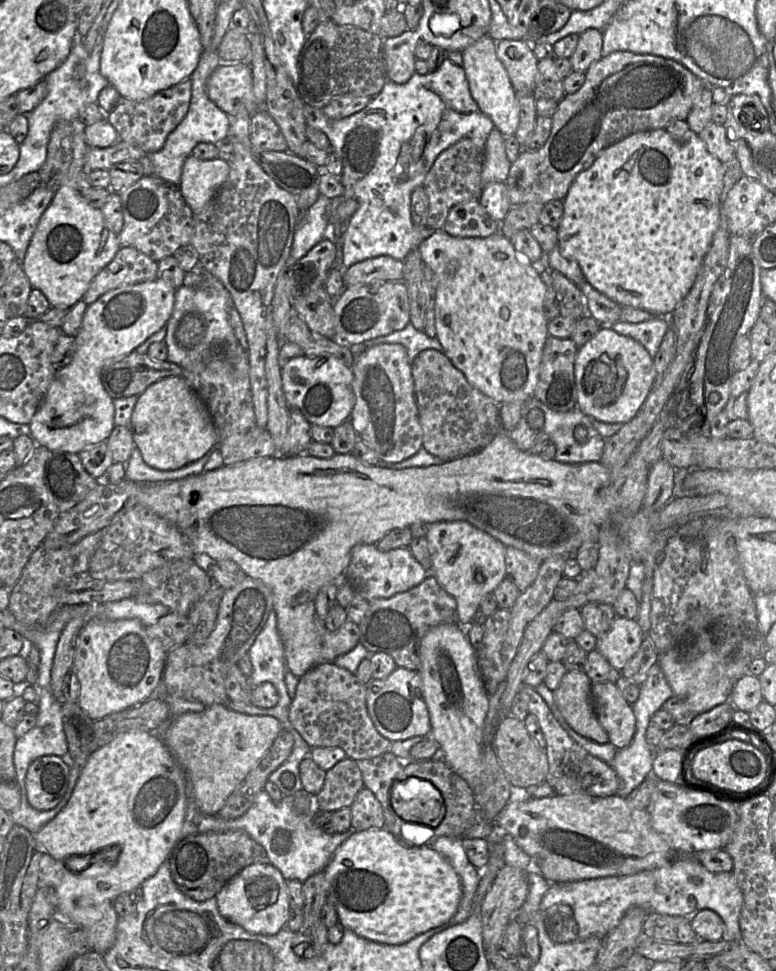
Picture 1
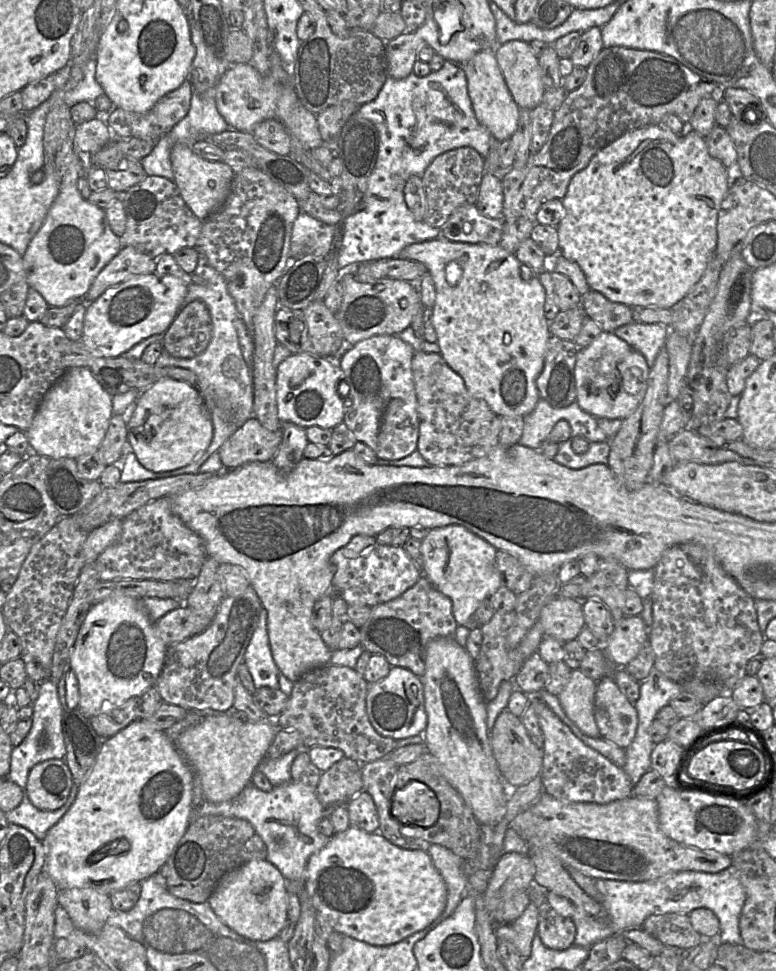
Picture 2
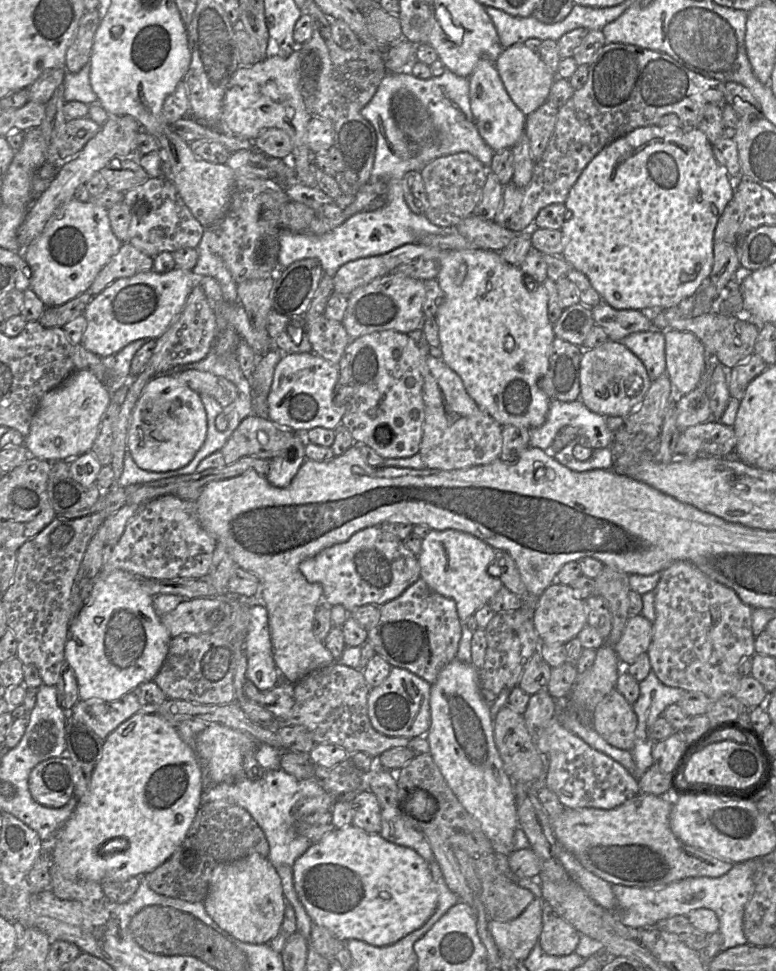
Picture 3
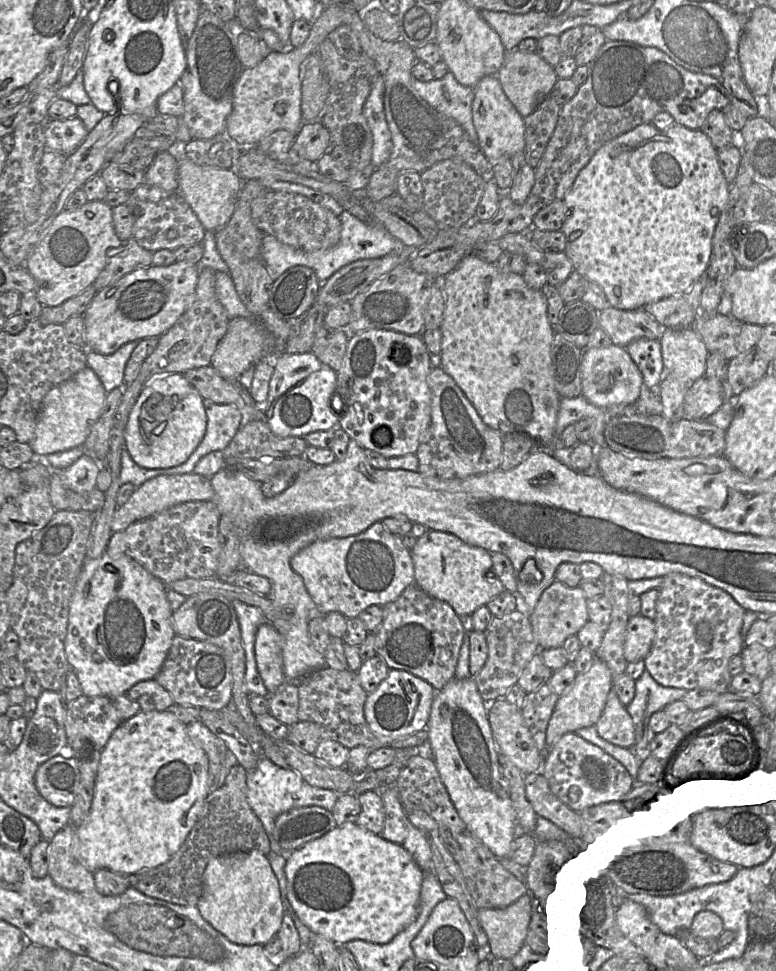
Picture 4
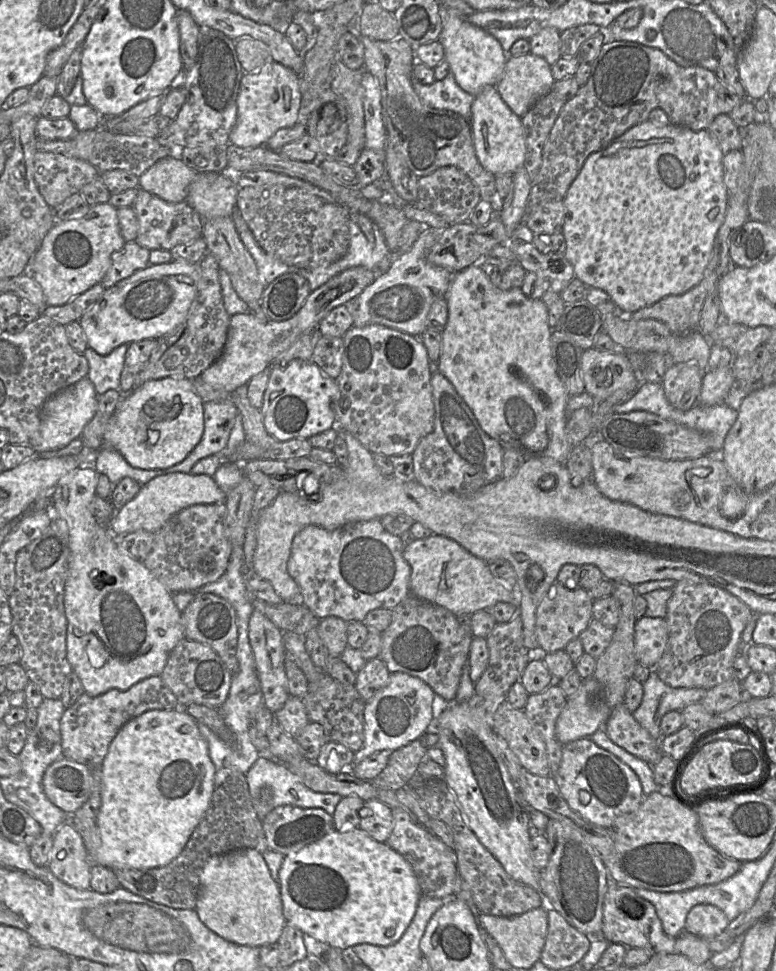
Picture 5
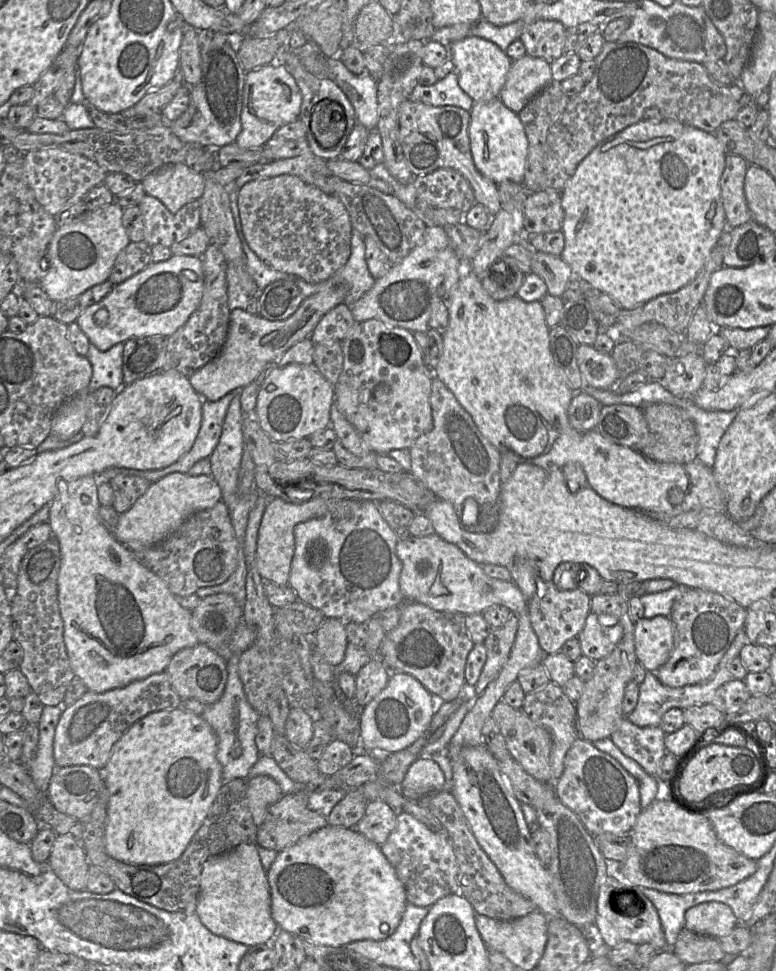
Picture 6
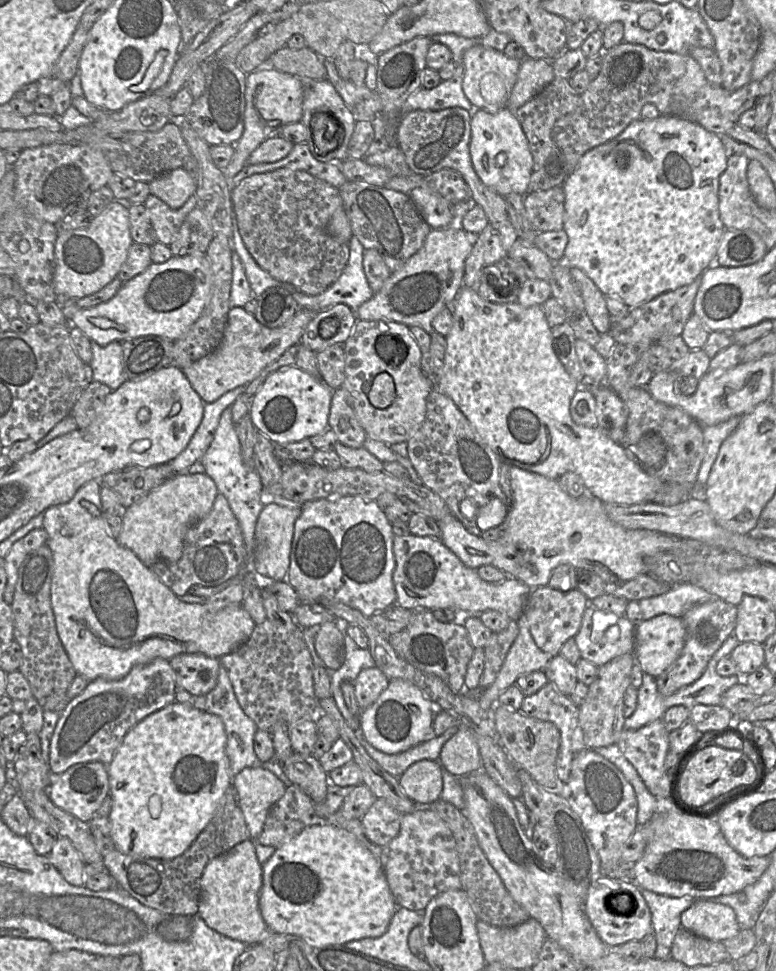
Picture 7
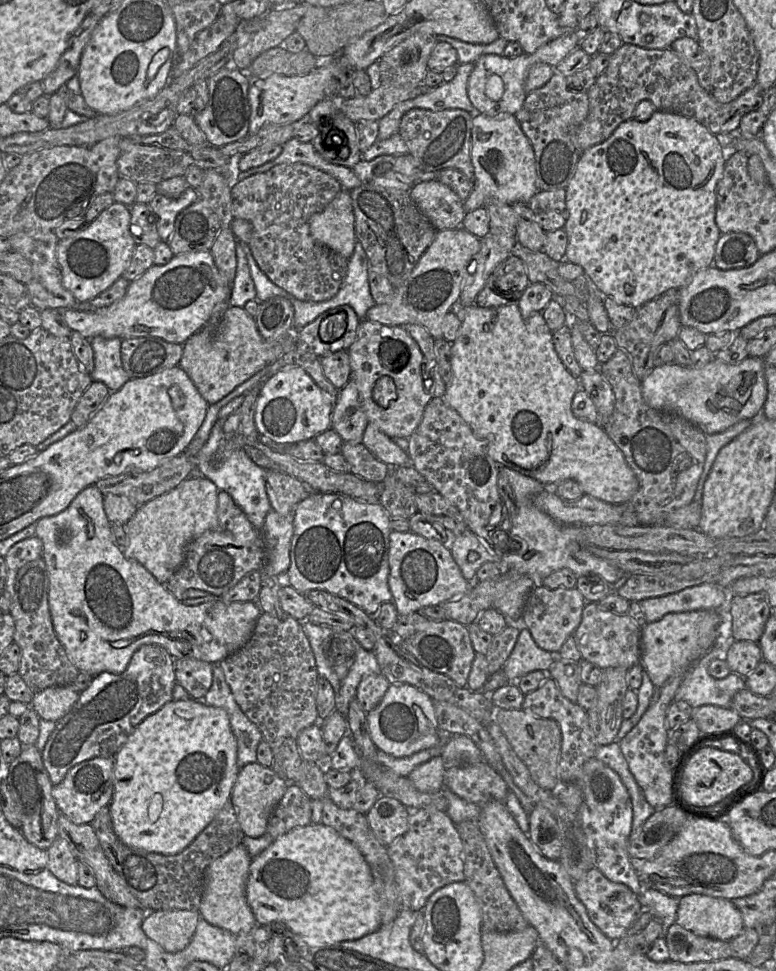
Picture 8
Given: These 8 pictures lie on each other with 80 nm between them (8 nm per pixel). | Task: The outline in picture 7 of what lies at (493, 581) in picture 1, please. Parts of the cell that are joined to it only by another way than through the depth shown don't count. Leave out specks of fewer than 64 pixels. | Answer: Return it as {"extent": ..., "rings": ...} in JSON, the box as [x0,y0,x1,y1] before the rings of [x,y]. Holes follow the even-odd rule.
{"extent":[393,533,532,621],"rings":[[[411,533],[406,536],[395,535],[393,554],[396,605],[408,610],[452,609],[460,615],[479,615],[486,610],[495,610],[505,613],[510,620],[522,621],[532,589],[512,577],[498,583],[484,581],[476,569],[465,566],[440,538]]]}

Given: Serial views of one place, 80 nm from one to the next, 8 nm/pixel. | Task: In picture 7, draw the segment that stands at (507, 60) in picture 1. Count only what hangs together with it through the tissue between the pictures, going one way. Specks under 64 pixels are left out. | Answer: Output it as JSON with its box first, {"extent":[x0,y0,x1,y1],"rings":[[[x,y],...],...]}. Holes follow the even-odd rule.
{"extent":[507,57,554,112],"rings":[[[525,57],[521,60],[518,78],[509,96],[507,107],[515,112],[554,78],[552,61]]]}

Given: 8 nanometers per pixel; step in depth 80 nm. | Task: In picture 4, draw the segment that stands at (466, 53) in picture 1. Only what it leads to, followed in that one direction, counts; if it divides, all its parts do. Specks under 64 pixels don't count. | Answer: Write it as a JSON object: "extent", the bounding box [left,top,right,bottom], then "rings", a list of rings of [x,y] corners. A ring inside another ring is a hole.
{"extent":[472,75,525,162],"rings":[[[490,75],[482,78],[473,88],[472,118],[477,132],[477,144],[486,158],[496,162],[502,158],[511,158],[525,151],[525,124],[514,105],[509,101],[497,76]]]}

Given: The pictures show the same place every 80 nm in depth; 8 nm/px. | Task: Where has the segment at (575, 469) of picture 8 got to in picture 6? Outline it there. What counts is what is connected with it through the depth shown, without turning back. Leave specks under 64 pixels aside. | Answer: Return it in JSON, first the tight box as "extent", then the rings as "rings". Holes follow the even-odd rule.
{"extent":[434,269,726,515],"rings":[[[465,269],[447,301],[447,308],[449,323],[442,335],[443,352],[434,374],[471,415],[481,434],[501,454],[514,455],[519,462],[545,469],[562,468],[568,462],[578,462],[586,474],[588,486],[605,500],[624,508],[668,515],[703,508],[726,513],[725,498],[716,483],[713,469],[700,460],[687,464],[656,462],[635,449],[607,440],[596,429],[578,432],[572,428],[568,408],[575,392],[554,362],[550,350],[550,328],[540,301],[526,302],[517,295],[494,300],[484,290],[480,278]]]}

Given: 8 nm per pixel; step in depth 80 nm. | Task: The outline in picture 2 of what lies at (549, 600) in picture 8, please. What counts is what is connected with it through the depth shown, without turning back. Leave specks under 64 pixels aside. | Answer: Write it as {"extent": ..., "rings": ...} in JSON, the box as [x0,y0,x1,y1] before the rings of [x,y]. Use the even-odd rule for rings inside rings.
{"extent":[538,594,585,642],"rings":[[[558,594],[543,607],[538,623],[545,637],[561,642],[575,640],[585,627],[582,601]]]}

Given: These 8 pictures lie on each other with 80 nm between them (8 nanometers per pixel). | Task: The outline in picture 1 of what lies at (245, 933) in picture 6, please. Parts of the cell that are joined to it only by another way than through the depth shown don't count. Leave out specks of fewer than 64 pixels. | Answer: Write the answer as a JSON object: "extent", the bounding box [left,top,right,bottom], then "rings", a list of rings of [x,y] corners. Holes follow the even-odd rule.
{"extent":[215,863,290,935],"rings":[[[270,863],[251,864],[242,869],[215,896],[221,915],[246,931],[259,935],[275,935],[290,916],[287,881]]]}

